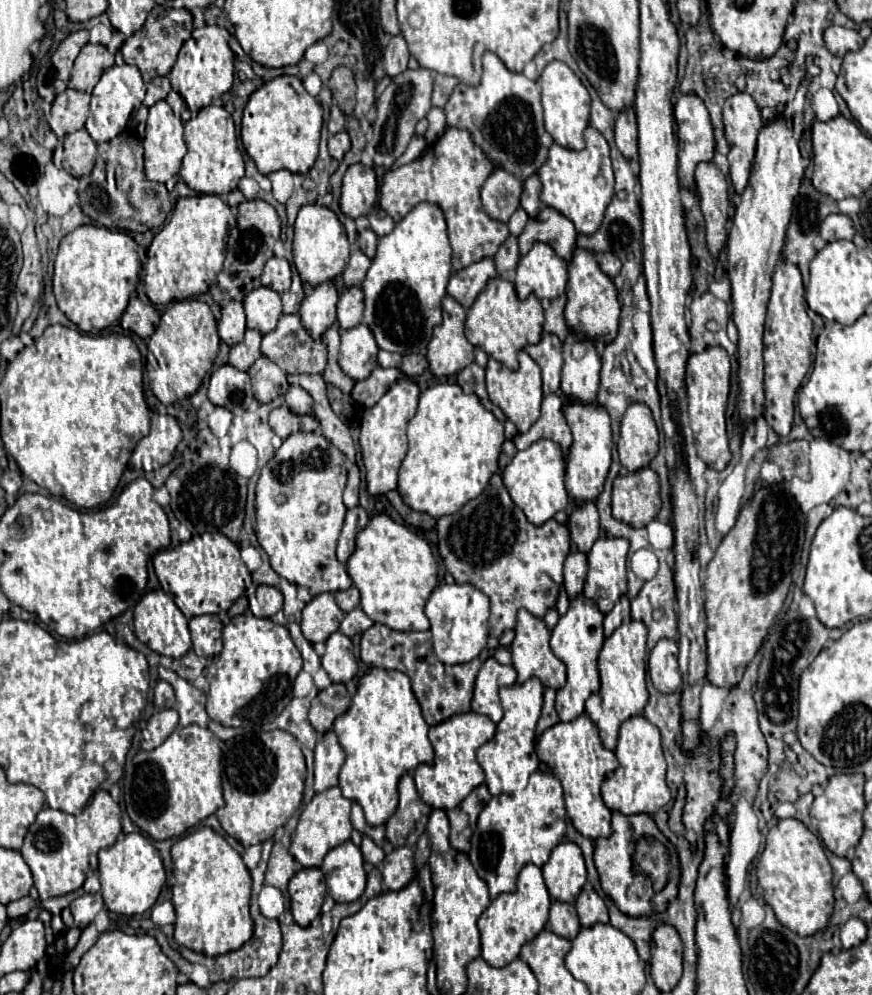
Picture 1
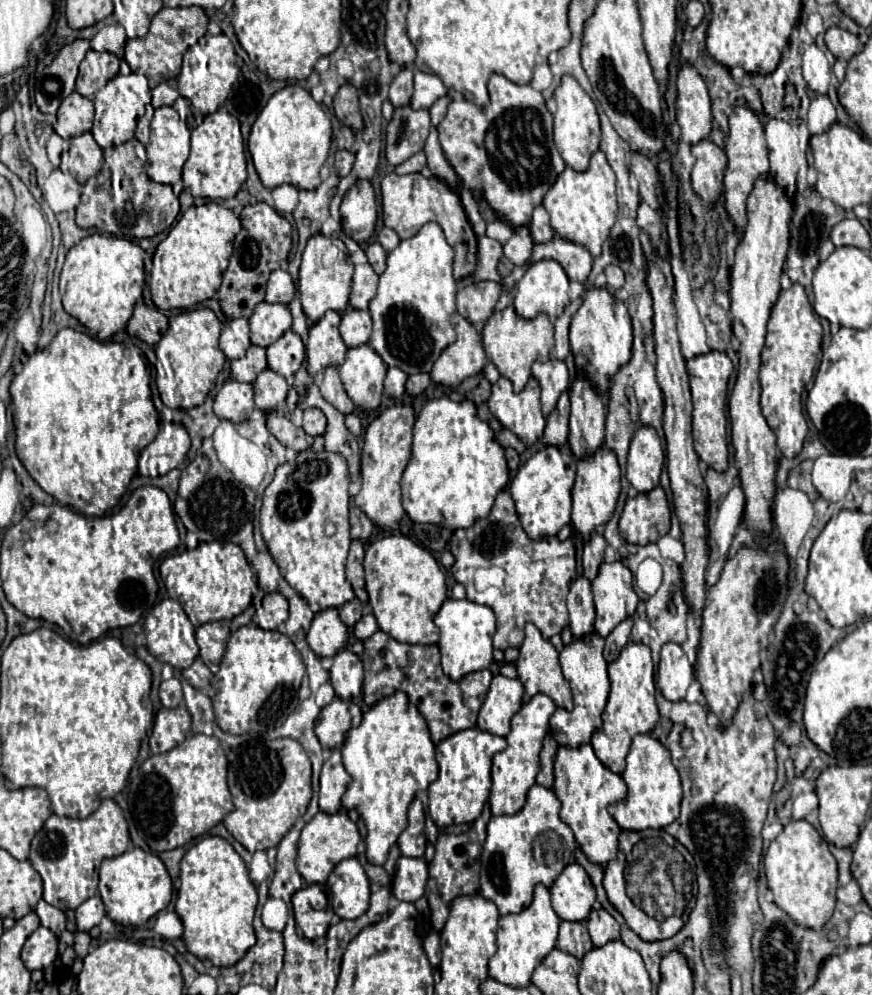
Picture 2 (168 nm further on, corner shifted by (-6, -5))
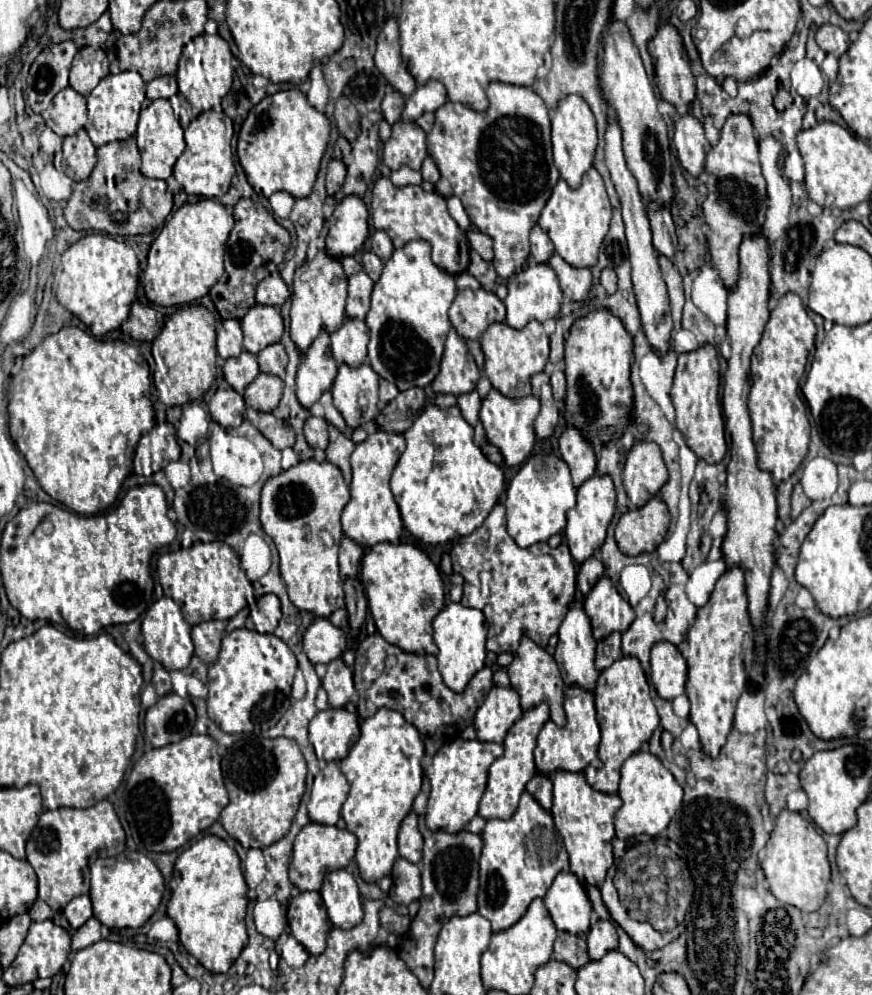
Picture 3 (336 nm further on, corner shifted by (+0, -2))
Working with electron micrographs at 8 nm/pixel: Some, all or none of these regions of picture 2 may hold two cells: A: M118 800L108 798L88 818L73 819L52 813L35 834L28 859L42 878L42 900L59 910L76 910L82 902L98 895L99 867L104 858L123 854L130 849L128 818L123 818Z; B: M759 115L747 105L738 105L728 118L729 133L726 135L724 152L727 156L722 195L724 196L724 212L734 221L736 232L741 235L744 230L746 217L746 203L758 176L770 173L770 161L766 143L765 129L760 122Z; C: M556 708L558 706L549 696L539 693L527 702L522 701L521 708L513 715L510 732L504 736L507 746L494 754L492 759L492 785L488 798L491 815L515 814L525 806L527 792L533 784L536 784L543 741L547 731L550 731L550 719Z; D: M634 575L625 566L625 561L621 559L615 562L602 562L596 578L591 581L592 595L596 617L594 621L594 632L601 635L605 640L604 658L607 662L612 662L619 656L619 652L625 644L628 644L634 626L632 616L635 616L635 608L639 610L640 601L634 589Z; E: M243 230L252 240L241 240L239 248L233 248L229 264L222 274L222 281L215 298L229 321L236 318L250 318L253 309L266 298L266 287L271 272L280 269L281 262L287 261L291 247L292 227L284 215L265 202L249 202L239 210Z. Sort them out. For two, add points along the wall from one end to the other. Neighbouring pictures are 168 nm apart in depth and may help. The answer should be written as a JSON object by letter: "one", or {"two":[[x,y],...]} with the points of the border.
{"A":"one","B":"one","C":"one","D":{"two":[[631,617],[625,617],[604,639]]},"E":"one"}

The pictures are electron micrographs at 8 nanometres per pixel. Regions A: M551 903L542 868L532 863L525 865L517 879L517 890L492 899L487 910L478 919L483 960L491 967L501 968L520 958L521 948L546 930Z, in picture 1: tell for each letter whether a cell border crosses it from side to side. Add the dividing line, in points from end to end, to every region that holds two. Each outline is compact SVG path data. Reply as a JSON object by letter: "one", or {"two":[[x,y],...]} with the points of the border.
{"A":"one"}

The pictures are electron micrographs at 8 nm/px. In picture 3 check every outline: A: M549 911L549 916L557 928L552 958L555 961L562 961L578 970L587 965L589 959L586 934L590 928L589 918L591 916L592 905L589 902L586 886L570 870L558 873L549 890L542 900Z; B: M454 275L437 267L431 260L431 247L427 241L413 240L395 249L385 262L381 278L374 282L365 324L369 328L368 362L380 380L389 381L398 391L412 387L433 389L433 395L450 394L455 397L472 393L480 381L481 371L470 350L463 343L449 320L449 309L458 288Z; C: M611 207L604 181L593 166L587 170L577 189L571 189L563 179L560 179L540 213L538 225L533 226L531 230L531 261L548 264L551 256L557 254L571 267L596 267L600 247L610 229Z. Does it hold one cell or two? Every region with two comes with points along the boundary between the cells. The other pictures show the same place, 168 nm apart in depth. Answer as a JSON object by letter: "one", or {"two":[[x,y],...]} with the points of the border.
{"A":{"two":[[558,932],[565,931],[571,934],[585,934]]},"B":{"two":[[451,327],[444,341],[438,373],[431,381],[430,387]]},"C":{"two":[[538,223],[538,226],[551,241],[556,253]]}}

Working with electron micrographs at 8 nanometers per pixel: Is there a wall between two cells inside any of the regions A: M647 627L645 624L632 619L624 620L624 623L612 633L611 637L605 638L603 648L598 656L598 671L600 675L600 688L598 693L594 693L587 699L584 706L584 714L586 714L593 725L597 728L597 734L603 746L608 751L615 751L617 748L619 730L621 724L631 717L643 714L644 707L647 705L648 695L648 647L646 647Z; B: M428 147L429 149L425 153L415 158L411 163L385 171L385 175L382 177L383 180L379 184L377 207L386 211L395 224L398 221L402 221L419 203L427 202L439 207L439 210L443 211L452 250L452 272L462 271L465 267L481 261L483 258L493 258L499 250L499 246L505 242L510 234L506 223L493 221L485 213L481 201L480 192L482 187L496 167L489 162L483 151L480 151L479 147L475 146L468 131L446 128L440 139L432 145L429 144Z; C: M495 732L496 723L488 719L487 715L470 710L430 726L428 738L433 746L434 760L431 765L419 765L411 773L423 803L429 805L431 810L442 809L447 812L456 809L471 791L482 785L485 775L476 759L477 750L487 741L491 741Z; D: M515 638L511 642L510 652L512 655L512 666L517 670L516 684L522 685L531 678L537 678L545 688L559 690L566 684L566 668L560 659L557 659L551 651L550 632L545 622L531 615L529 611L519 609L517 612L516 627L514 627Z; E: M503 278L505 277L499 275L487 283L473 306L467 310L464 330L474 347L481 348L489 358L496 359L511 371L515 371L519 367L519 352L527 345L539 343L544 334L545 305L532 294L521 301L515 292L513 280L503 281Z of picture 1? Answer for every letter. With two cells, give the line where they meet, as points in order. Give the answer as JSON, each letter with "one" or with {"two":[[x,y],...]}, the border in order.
{"A":"one","B":"one","C":"one","D":"one","E":"one"}

